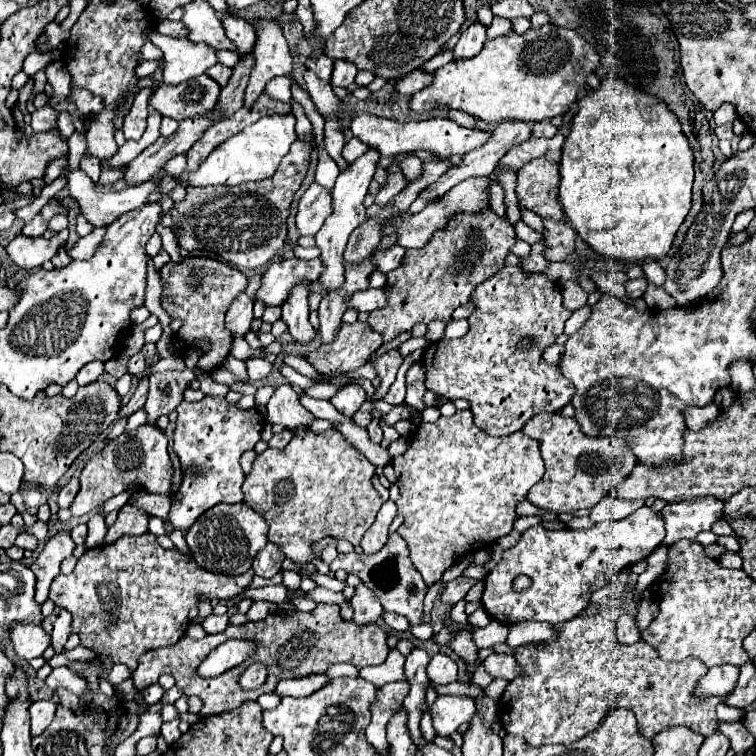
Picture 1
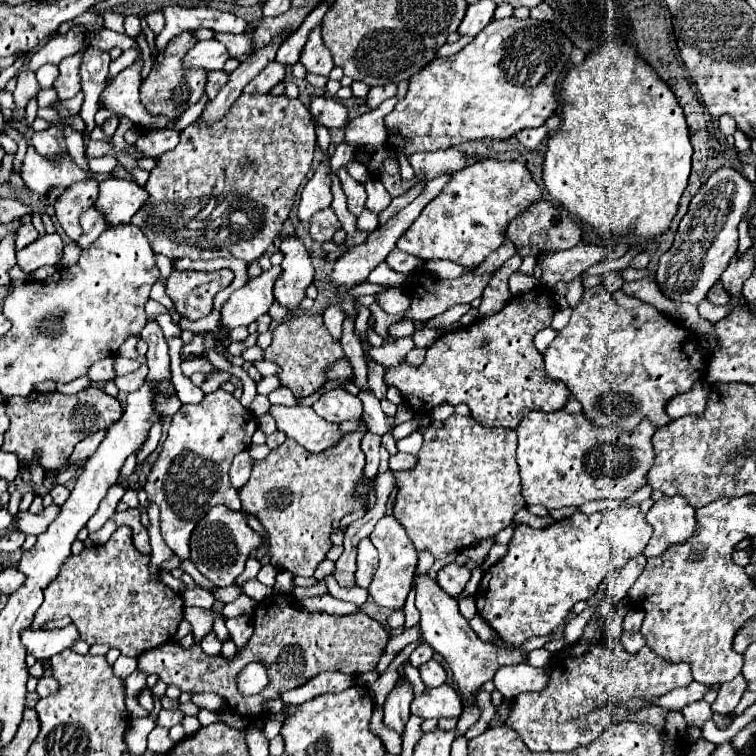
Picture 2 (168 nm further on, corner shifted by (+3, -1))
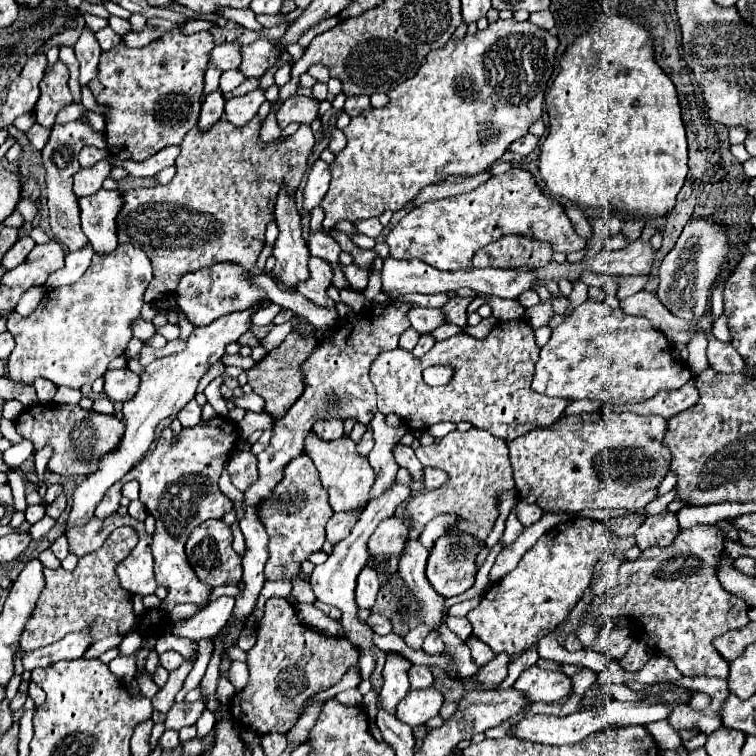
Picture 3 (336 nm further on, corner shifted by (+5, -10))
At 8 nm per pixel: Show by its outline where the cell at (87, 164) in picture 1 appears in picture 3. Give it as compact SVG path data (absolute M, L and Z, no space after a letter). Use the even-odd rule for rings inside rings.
M83 28L83 34L75 44L75 56L77 56L79 64L81 64L79 82L81 82L81 86L87 86L93 78L97 78L97 74L99 74L99 58L101 58L99 42L95 40L91 30Z

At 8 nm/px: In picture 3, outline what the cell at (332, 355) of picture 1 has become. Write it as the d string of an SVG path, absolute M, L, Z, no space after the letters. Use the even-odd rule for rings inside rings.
M291 330L287 334L287 338L273 350L269 350L269 354L257 362L253 368L247 370L249 376L249 384L253 386L253 392L265 398L265 410L275 416L275 418L283 418L287 414L287 410L293 406L293 402L297 402L297 398L303 394L305 390L305 376L301 372L301 364L313 354L317 346L317 340L311 336L303 336L297 330Z

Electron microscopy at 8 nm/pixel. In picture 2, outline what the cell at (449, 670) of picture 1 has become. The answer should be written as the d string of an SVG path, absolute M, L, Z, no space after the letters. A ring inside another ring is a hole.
M427 661L419 667L419 673L421 673L421 681L427 685L427 687L439 687L445 683L445 669L435 661Z

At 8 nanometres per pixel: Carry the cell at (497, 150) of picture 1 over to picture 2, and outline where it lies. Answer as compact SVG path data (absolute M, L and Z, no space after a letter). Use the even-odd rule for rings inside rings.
M445 173L445 175L441 175L441 177L435 177L435 179L431 179L429 183L427 183L427 187L425 187L425 191L415 199L415 201L411 201L405 209L401 209L399 213L395 213L385 225L381 225L381 227L377 227L371 235L369 235L369 239L363 243L363 245L357 245L357 247L351 247L347 253L343 253L339 259L337 259L337 263L335 263L335 269L333 269L333 281L335 281L335 285L347 285L347 287L355 287L357 283L363 283L367 277L369 277L369 273L379 265L379 263L383 263L385 261L385 257L389 255L389 251L391 249L395 249L395 245L397 245L397 239L405 233L405 229L419 217L419 213L421 213L421 209L435 197L435 195L439 195L439 191L443 189L443 185L447 183L451 179L451 175L449 173Z

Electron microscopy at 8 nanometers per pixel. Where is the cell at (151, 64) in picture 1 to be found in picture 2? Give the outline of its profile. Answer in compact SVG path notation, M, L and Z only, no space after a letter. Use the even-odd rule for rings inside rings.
M105 155L99 159L89 159L89 169L93 173L111 173L117 167L117 159L113 155Z

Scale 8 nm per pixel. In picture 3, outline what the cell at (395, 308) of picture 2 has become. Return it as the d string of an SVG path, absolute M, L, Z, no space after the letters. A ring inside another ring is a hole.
M411 308L407 318L419 334L427 334L445 322L445 318L441 318L441 308Z

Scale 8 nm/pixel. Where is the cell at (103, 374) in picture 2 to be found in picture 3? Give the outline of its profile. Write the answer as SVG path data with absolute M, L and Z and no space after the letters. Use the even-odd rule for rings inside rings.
M129 368L107 370L103 374L103 380L105 380L105 394L113 402L129 400L137 392L137 386L139 386L139 376L135 372L131 372Z

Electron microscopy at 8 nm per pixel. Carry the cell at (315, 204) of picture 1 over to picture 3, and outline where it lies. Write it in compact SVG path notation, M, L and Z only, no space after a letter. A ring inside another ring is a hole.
M317 160L311 168L311 174L307 178L307 186L303 190L303 206L307 212L311 212L313 208L321 206L327 190L329 190L329 182L331 182L331 174L329 174L329 166L323 160Z

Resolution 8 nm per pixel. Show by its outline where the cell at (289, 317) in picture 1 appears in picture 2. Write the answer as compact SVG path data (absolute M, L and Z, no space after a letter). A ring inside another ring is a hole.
M297 235L285 237L279 245L279 251L283 253L283 271L275 281L275 299L293 311L305 297L305 289L313 283L315 269L311 263L311 253Z

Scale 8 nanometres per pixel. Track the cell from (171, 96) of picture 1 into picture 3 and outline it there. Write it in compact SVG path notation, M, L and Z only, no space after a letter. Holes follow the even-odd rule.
M175 28L143 48L127 48L121 42L101 54L99 76L89 88L95 100L109 108L105 114L105 138L113 154L145 160L165 146L183 142L183 136L199 118L203 76L213 46L211 32L185 36Z

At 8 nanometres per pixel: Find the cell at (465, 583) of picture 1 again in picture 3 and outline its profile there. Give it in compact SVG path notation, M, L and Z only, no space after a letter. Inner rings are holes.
M439 538L429 552L427 580L443 598L463 594L475 582L475 554L477 546L473 542L445 542L445 538Z

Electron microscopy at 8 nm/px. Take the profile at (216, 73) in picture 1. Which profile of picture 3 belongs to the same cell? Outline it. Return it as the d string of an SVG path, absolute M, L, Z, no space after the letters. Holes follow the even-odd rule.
M215 90L205 98L199 114L201 130L207 130L209 126L213 126L213 122L217 122L223 116L223 106L225 106L225 98L221 90Z

